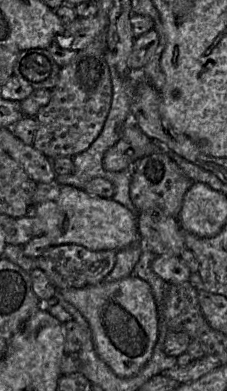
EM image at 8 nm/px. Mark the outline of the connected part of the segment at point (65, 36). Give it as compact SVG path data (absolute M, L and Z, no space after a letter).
M77 17L73 22L63 25L63 31L56 35L54 42L63 49L79 51L86 48L107 29L109 17Z

